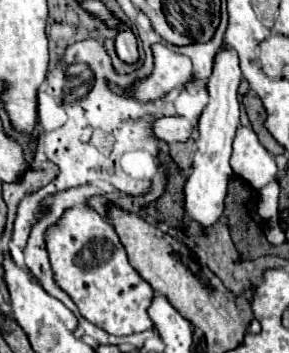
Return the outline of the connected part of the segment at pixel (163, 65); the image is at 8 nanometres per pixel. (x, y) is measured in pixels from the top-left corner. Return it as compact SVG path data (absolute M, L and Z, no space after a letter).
M153 45L153 53L155 53L153 75L141 83L135 83L131 91L135 99L145 103L161 99L169 91L183 87L187 81L191 81L189 57L177 55L165 45Z

